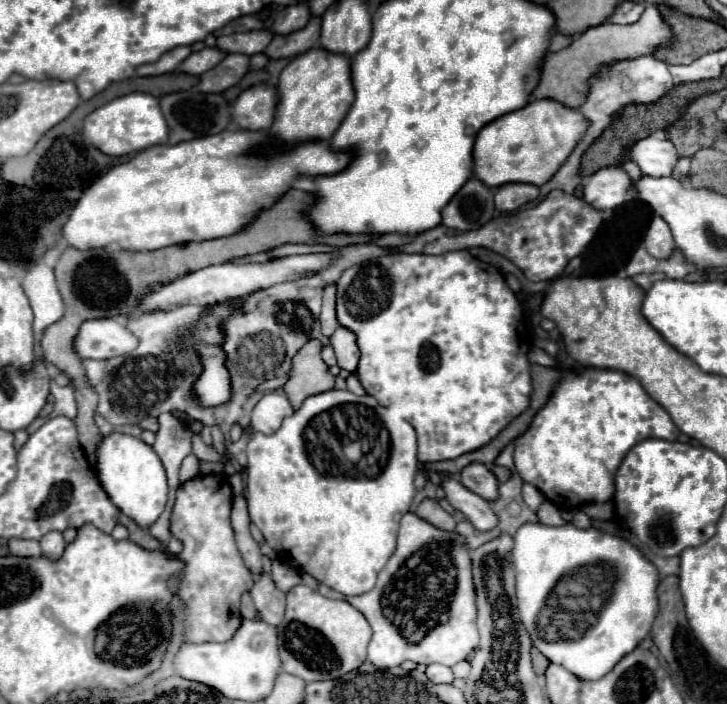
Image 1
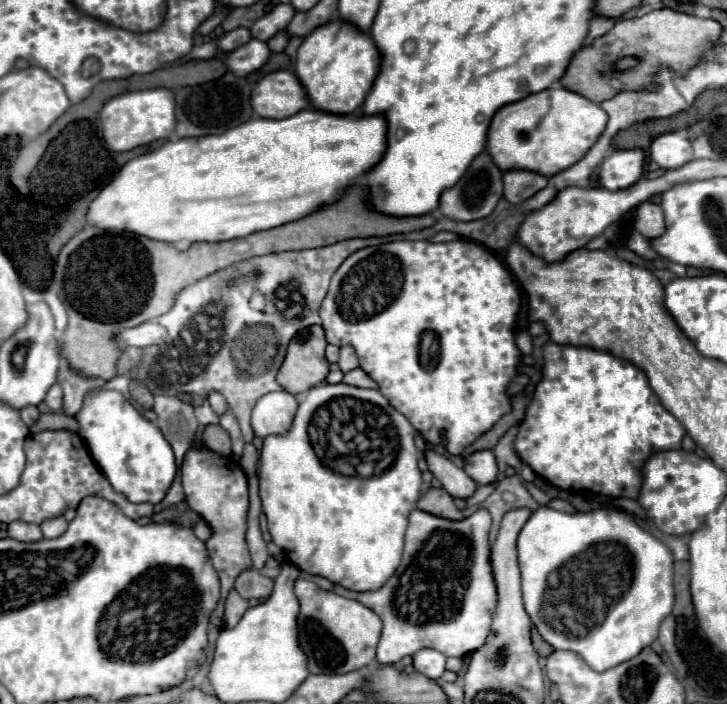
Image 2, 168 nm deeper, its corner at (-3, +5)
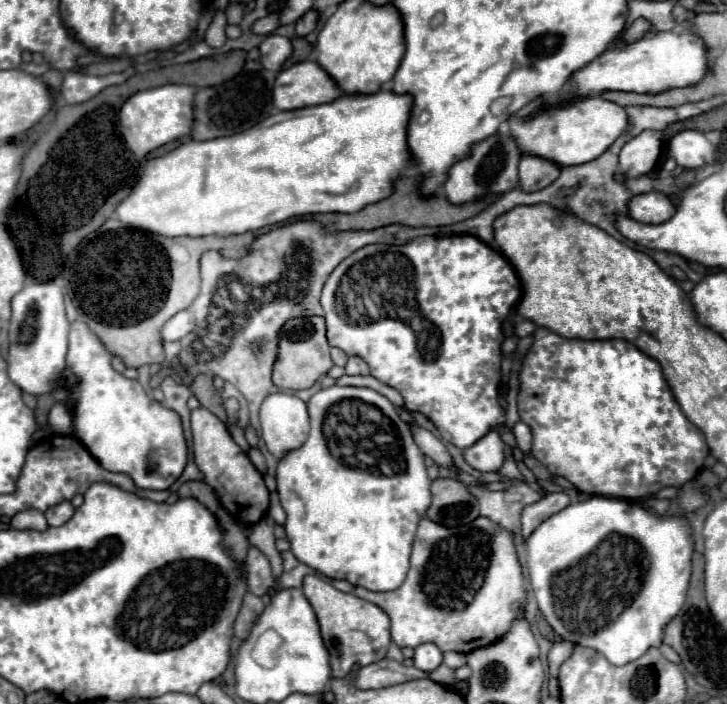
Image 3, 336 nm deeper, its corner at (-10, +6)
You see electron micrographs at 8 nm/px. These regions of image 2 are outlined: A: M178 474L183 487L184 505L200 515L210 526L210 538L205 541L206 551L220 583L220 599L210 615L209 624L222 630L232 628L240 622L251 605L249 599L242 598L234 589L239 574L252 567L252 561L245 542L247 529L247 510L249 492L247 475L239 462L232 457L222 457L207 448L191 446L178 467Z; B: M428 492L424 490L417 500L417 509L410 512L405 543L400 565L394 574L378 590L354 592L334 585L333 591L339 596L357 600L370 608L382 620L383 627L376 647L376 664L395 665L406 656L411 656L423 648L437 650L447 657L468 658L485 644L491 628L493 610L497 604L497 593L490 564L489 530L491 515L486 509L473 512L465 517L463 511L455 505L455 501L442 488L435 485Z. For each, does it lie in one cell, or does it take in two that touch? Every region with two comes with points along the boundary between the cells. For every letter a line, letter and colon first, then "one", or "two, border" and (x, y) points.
A: two, border (233, 589), (225, 598), (223, 611), (225, 626)
B: two, border (417, 509), (419, 508), (427, 513), (453, 520), (465, 517)

